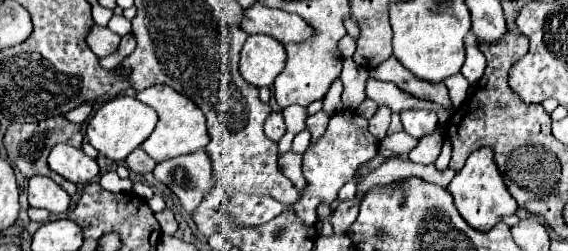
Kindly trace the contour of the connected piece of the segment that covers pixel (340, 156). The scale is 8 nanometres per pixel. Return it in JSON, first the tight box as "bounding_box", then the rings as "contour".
{"bounding_box":[292,111,380,223],"contour":[[[338,111],[330,117],[326,133],[304,151],[302,171],[306,179],[306,189],[300,199],[292,205],[294,213],[306,223],[316,223],[316,207],[320,203],[332,203],[344,183],[358,171],[358,167],[378,154],[380,141],[368,131],[368,119],[356,111]]]}

